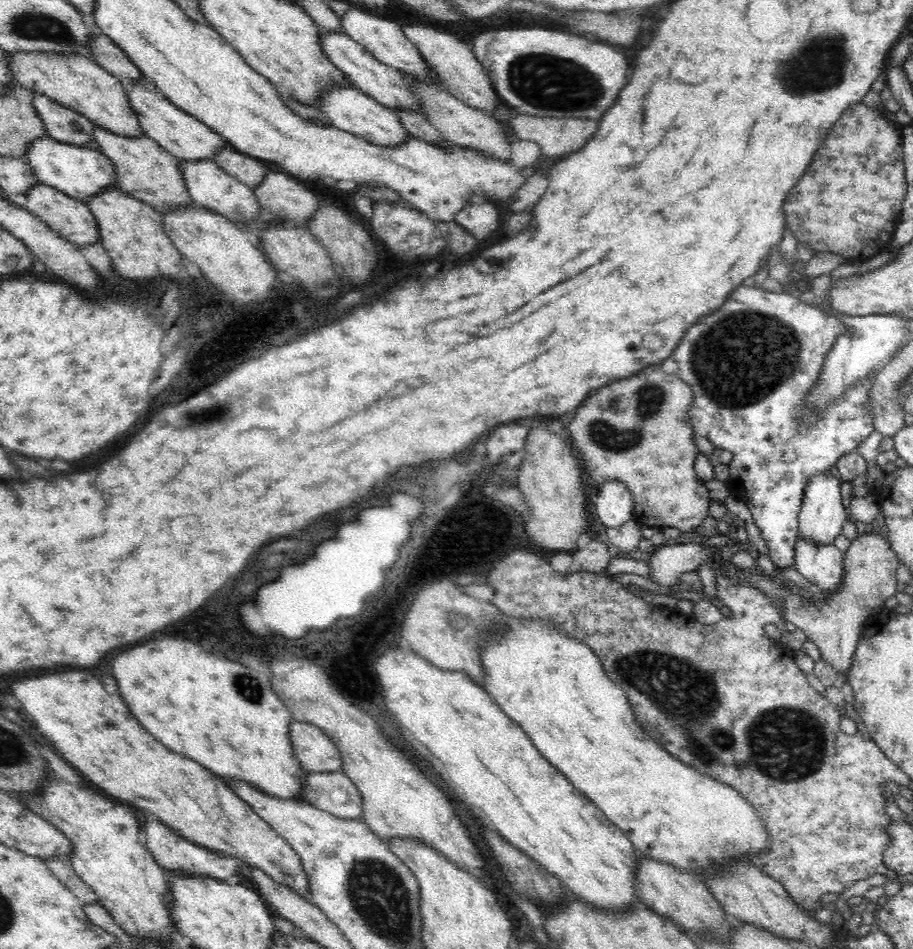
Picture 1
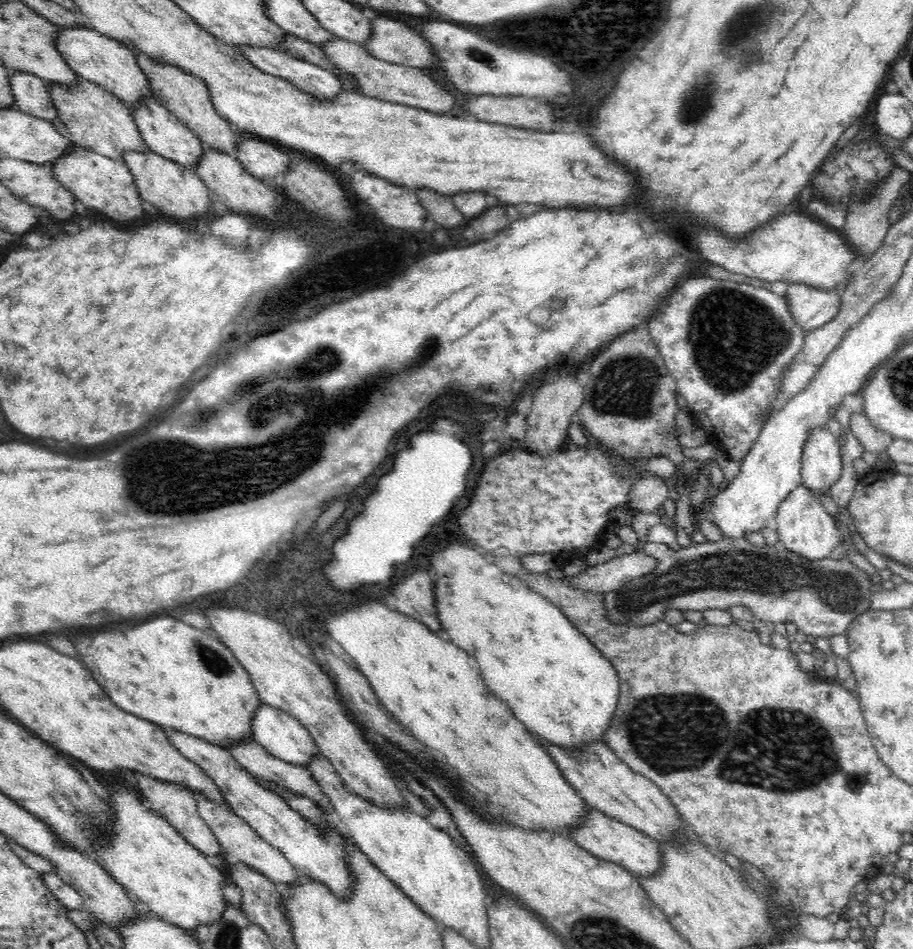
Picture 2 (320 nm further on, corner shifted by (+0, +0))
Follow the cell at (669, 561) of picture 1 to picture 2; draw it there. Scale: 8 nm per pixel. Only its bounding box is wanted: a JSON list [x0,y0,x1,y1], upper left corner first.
[569,552,656,594]

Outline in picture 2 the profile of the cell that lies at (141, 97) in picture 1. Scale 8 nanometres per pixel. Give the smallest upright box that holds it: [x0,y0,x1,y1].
[55,25,157,106]

